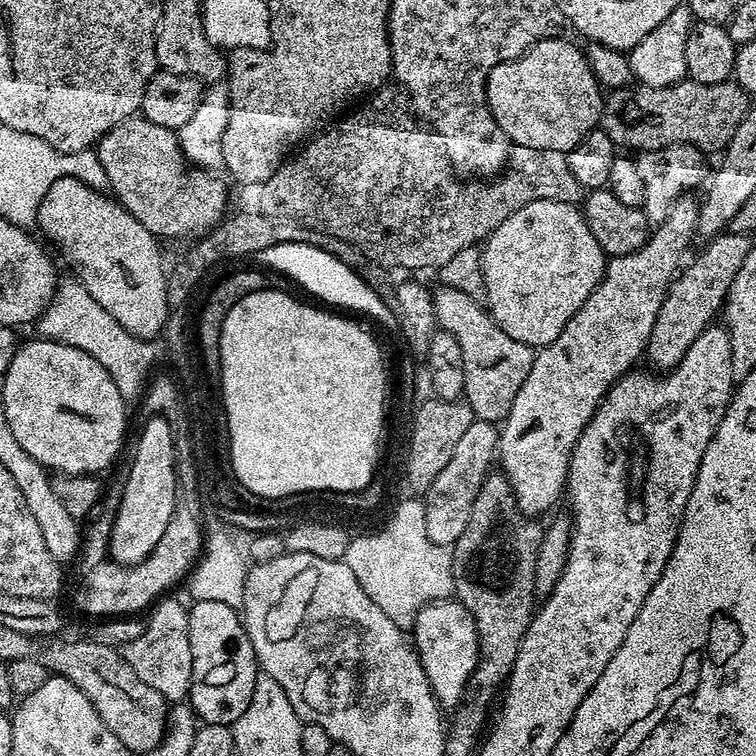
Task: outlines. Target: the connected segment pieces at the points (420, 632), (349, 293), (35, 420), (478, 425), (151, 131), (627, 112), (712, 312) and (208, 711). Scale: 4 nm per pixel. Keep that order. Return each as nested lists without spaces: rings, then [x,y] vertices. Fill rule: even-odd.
[[[455,598],[433,600],[420,609],[414,625],[415,632],[414,647],[420,656],[422,670],[426,670],[426,678],[430,682],[432,693],[436,696],[441,709],[455,709],[468,688],[468,679],[471,678],[472,671],[475,670],[477,662],[480,661],[480,643],[478,642],[474,618]]]
[[[279,244],[260,253],[258,260],[261,265],[269,264],[269,266],[264,266],[271,269],[273,273],[287,278],[291,283],[293,280],[294,283],[301,284],[310,295],[325,300],[325,302],[320,301],[325,305],[352,304],[352,308],[356,312],[383,313],[385,311],[382,298],[378,298],[378,294],[374,294],[374,290],[370,290],[370,286],[366,286],[366,282],[358,273],[346,267],[342,262],[338,262],[338,258],[334,258],[314,246]]]
[[[47,338],[35,339],[28,340],[25,344],[23,341],[17,347],[10,366],[2,373],[2,380],[4,380],[2,399],[6,402],[6,422],[10,422],[10,430],[14,433],[14,439],[22,445],[22,450],[26,450],[26,454],[34,457],[46,470],[57,468],[60,474],[64,476],[100,474],[103,468],[111,466],[112,459],[119,454],[120,447],[124,444],[124,408],[126,408],[126,402],[122,398],[122,394],[118,394],[118,386],[114,386],[114,378],[110,378],[110,374],[106,374],[106,366],[102,366],[102,362],[90,358],[90,354],[86,354],[86,350],[78,350],[74,346],[66,346],[57,340],[49,340]]]
[[[473,419],[472,425],[458,438],[450,462],[446,462],[442,474],[423,493],[422,503],[426,514],[426,534],[435,544],[455,544],[470,522],[470,510],[474,510],[474,498],[482,490],[482,482],[493,471],[494,461],[498,456],[500,434],[497,425],[490,420]]]
[[[137,114],[131,116],[129,120],[118,122],[118,126],[112,127],[101,138],[96,145],[96,151],[115,199],[157,238],[169,236],[170,239],[176,240],[179,236],[199,237],[201,234],[211,232],[225,219],[229,211],[227,186],[211,171],[200,166],[190,167],[184,149],[180,147],[179,135],[173,129],[145,120],[143,115]]]
[[[685,78],[676,84],[661,88],[643,86],[636,86],[631,90],[613,88],[604,96],[604,110],[600,113],[599,127],[603,128],[606,134],[610,134],[617,149],[631,150],[636,154],[650,150],[662,150],[666,146],[675,144],[689,144],[705,154],[719,153],[730,142],[734,130],[738,130],[738,122],[746,118],[750,107],[748,100],[750,100],[749,93],[744,91],[741,84],[735,82],[707,84]]]
[[[725,230],[705,244],[708,245],[692,261],[689,259],[673,279],[662,302],[662,310],[658,310],[654,318],[654,330],[650,330],[646,353],[646,360],[653,364],[649,364],[653,369],[667,370],[678,366],[686,356],[686,350],[694,346],[694,338],[710,327],[715,316],[717,319],[721,315],[734,274],[738,274],[742,262],[746,262],[746,254],[750,254],[754,240],[752,236]]]
[[[200,600],[188,608],[192,691],[190,707],[204,724],[235,724],[254,694],[258,665],[241,613],[224,600]]]

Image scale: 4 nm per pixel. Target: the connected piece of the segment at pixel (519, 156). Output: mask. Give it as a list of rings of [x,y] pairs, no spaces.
[[[385,86],[377,88],[363,103],[356,107],[353,107],[347,114],[341,115],[331,126],[325,127],[323,130],[315,133],[295,155],[285,159],[279,170],[266,183],[259,185],[259,207],[268,216],[290,218],[294,222],[304,224],[308,228],[322,230],[322,234],[334,234],[334,238],[342,238],[342,242],[350,242],[350,246],[362,250],[362,254],[366,254],[366,258],[378,262],[383,268],[389,270],[397,270],[396,268],[432,268],[432,270],[439,270],[446,262],[450,262],[450,258],[454,258],[454,254],[458,254],[458,250],[487,240],[493,230],[502,221],[510,218],[510,214],[522,210],[522,206],[526,206],[530,202],[538,202],[539,200],[579,205],[586,195],[585,188],[581,186],[578,178],[574,178],[574,174],[570,171],[570,162],[565,153],[558,150],[534,150],[534,146],[522,146],[521,144],[511,145],[508,153],[508,163],[505,164],[503,172],[485,179],[483,182],[468,182],[472,184],[463,184],[460,181],[463,179],[458,175],[456,169],[453,168],[448,157],[444,155],[443,147],[438,143],[437,137],[417,119],[410,107],[407,95],[399,87]]]

